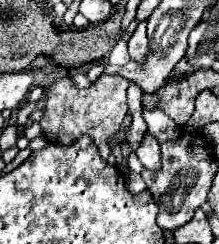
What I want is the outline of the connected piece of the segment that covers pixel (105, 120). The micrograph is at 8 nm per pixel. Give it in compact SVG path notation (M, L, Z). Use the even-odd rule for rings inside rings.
M101 75L89 89L75 89L69 77L55 81L49 87L45 115L39 122L47 141L71 145L81 135L89 135L95 141L102 159L107 161L111 153L108 145L109 135L113 135L121 127L127 115L127 85L129 81L121 75Z

